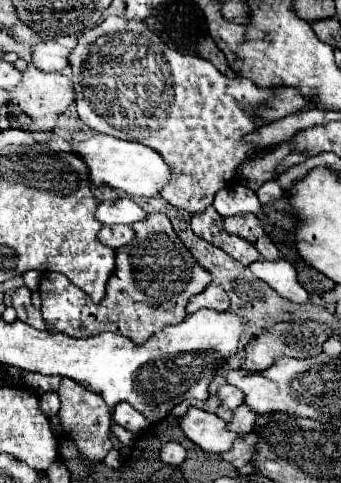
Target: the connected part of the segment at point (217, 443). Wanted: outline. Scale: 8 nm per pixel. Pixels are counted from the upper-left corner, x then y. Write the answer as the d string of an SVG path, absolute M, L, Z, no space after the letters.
M190 406L180 418L180 428L196 446L216 454L230 450L232 442L238 438L238 434L228 432L224 420L220 420L216 414L194 406Z

